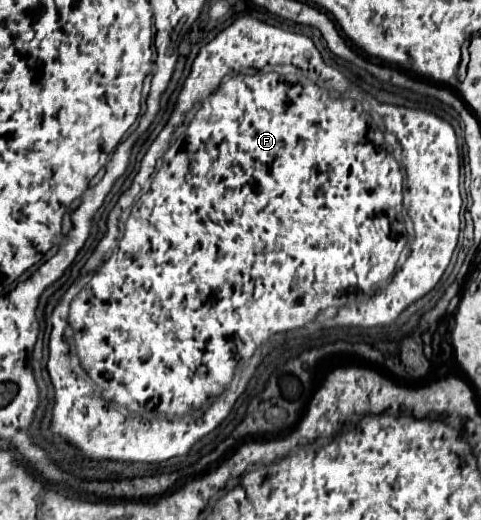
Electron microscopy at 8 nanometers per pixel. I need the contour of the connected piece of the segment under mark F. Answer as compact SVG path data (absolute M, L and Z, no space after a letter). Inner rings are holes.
M240 16L240 18L236 18L236 20L234 20L234 22L232 22L232 24L230 24L230 26L228 26L228 28L224 28L224 30L222 30L222 32L218 32L218 34L216 34L216 38L214 38L214 40L210 40L210 42L208 42L208 44L206 44L206 46L204 46L204 48L200 48L200 52L198 52L198 56L196 56L196 60L194 60L194 64L192 64L192 72L190 72L190 76L188 76L188 77L187 77L187 79L186 79L186 80L185 80L185 82L184 82L184 85L183 85L183 86L182 86L182 89L181 89L181 91L180 91L180 93L179 93L179 95L178 95L178 99L177 99L177 101L176 101L176 104L175 104L175 106L174 106L174 109L173 109L173 110L172 110L172 114L170 114L170 118L169 118L169 120L168 120L168 122L167 122L167 124L166 124L166 125L165 125L165 126L164 126L164 128L163 128L163 129L162 129L162 130L161 130L161 132L160 132L160 133L159 133L159 134L158 134L158 136L157 136L157 138L156 138L156 140L154 140L154 141L153 141L153 143L152 143L152 144L151 144L151 145L150 145L150 147L149 147L149 148L148 148L148 150L147 150L147 152L146 152L146 154L145 154L145 155L144 155L144 157L143 157L143 159L142 159L142 162L141 162L141 166L140 166L140 170L139 170L139 172L138 172L138 173L137 173L137 175L136 175L136 176L135 176L135 178L134 178L134 180L133 180L133 182L132 182L132 184L131 184L131 186L130 186L130 187L129 187L129 189L128 189L128 190L126 190L126 191L125 191L125 192L124 192L124 193L123 193L123 194L122 194L122 195L121 195L121 196L120 196L120 198L119 198L119 199L118 199L118 202L117 202L117 204L116 204L116 205L115 205L115 206L114 206L114 208L113 208L113 209L112 209L112 211L111 211L111 212L110 212L110 214L109 214L109 216L108 216L108 219L107 219L107 229L106 229L106 233L105 233L105 235L104 235L104 237L103 237L103 238L102 238L102 240L101 240L101 241L100 241L100 242L99 242L99 243L98 243L98 245L97 245L97 246L96 246L96 249L95 249L95 251L93 251L93 253L92 253L92 255L91 255L91 257L90 257L90 259L88 259L88 261L87 261L87 262L86 262L86 264L85 264L85 265L84 265L84 267L83 267L83 269L82 269L82 273L83 273L83 272L84 272L84 270L85 270L85 273L92 273L92 278L90 278L90 282L88 282L88 284L86 284L86 286L84 286L84 288L82 288L82 290L80 290L80 292L78 292L78 294L76 294L76 298L74 298L74 300L72 300L72 302L70 302L70 312L68 312L68 314L67 314L67 313L65 313L65 312L67 312L67 311L62 311L62 312L61 312L61 311L58 311L58 310L59 310L59 308L57 308L57 307L62 307L62 308L63 308L63 309L64 309L64 306L62 306L62 303L60 303L60 302L62 302L62 300L60 300L60 301L58 301L58 305L57 305L57 306L56 306L56 307L55 307L55 309L54 309L54 311L53 311L53 312L52 312L52 314L51 314L51 315L50 315L50 317L49 317L49 318L50 318L50 319L49 319L49 320L50 320L50 321L51 321L51 322L52 322L52 323L53 323L53 328L52 328L52 331L51 331L51 334L50 334L50 338L49 338L49 359L48 359L48 363L47 363L47 366L46 366L46 369L47 369L47 371L48 371L48 374L49 374L49 376L50 376L50 380L52 380L52 386L54 386L54 406L52 406L52 422L50 422L50 432L52 432L52 434L56 434L56 436L60 436L60 438L64 438L64 440L66 440L66 442L68 442L68 444L70 444L70 446L72 446L72 448L74 448L74 450L78 450L78 452L80 452L80 456L82 456L82 458L86 458L86 460L112 460L112 462L146 462L146 464L154 464L154 462L164 462L164 460L170 460L170 458L174 458L174 456L184 456L184 454L188 454L188 450L190 450L190 448L192 448L192 446L194 446L194 444L196 444L196 442L198 442L198 440L202 440L202 438L204 438L204 436L206 436L206 434L210 434L210 432L212 432L212 430L214 430L214 428L216 428L216 426L220 426L220 424L222 424L222 420L224 420L224 418L226 418L226 416L228 416L228 414L230 414L230 412L231 412L231 411L232 411L232 409L233 409L233 408L234 408L234 404L235 404L235 403L236 403L236 401L237 401L237 400L238 400L238 396L241 396L241 395L242 395L242 394L243 394L243 393L244 393L244 392L245 392L245 390L246 390L246 388L247 388L247 386L248 386L248 383L249 383L249 381L250 381L250 380L251 380L251 378L252 378L252 377L253 377L253 376L254 376L254 374L255 374L255 370L256 370L256 368L257 368L257 366L258 366L258 364L259 364L259 362L260 362L260 360L262 360L262 359L263 359L263 358L264 358L264 356L266 356L266 355L267 355L267 353L268 353L268 351L269 351L269 354L270 354L270 353L271 353L271 350L272 350L272 348L270 348L270 347L269 347L269 346L268 346L268 347L267 347L267 348L263 348L263 349L262 349L262 351L261 351L261 352L257 352L257 353L255 353L255 355L254 355L254 352L256 352L256 350L260 350L260 348L262 348L262 346L264 346L264 342L268 342L268 340L270 340L270 338L272 338L272 336L274 336L274 334L278 334L278 332L288 332L288 330L298 330L298 328L304 328L304 326L306 326L306 324L310 324L310 325L308 325L308 337L309 337L309 336L311 336L311 335L312 335L312 334L313 334L313 333L315 333L315 332L316 332L316 331L318 331L318 330L321 330L321 329L324 329L324 328L334 328L334 327L342 327L342 328L349 328L349 327L354 327L354 328L358 328L358 326L360 326L360 328L374 328L374 326L392 326L392 324L394 324L394 322L396 322L396 318L398 318L398 316L400 316L400 314L402 314L402 310L406 310L406 308L408 308L408 306L410 306L410 304L412 304L412 302L416 302L416 300L418 300L418 298L422 298L422 296L426 296L426 294L428 294L428 292L430 292L430 290L432 290L432 288L434 288L434 286L436 286L436 284L438 284L438 280L440 280L440 278L442 278L442 274L444 274L444 270L446 270L446 266L448 266L448 262L450 262L450 258L452 258L452 252L454 252L454 250L452 250L452 246L454 246L454 248L456 248L456 242L458 242L458 237L459 237L459 234L460 234L460 210L462 210L462 204L463 204L463 201L462 201L462 196L460 196L460 150L458 150L458 138L456 138L456 132L454 132L454 128L452 128L452 126L450 126L450 124L448 124L448 122L446 122L446 120L444 120L444 118L440 118L440 116L436 116L436 114L434 114L434 112L428 112L428 110L422 110L422 108L406 108L406 106L394 106L394 104L374 104L374 108L376 108L376 110L378 110L378 112L380 112L380 114L382 114L382 118L384 118L384 125L385 125L385 127L386 127L386 131L388 131L388 132L384 132L384 136L385 136L385 143L384 143L384 144L383 144L383 145L381 145L381 146L376 146L376 144L374 144L374 142L372 142L372 140L370 140L370 138L368 138L368 130L370 130L370 128L368 128L368 118L370 118L370 114L368 114L368 112L366 112L366 110L364 110L364 108L362 108L362 104L360 104L360 102L358 102L358 100L356 100L356 98L354 98L354 100L352 100L352 98L348 98L348 96L344 96L344 94L340 94L340 92L334 92L334 90L330 90L330 88L324 88L324 84L320 84L320 86L318 86L318 84L314 84L314 80L310 80L310 78L308 78L308 76L306 76L306 74L302 74L302 72L300 72L300 74L286 74L286 76L280 76L280 74L276 74L276 72L268 72L268 74L264 74L264 72L262 72L262 70L260 70L260 68L264 68L264 66L266 66L266 64L294 64L294 66L298 66L298 68L300 68L300 70L302 70L302 72L304 72L304 70L308 70L308 68L314 68L314 70L318 70L318 74L320 74L320 78L322 78L322 80L328 80L328 82L330 82L330 84L332 84L332 88L336 88L336 90L340 90L340 92L346 92L346 90L348 90L348 80L346 80L346 76L344 76L344 74L340 74L340 72L336 72L336 70L334 70L334 68L330 68L330 66L326 66L326 64L324 64L324 62L322 62L322 56L320 56L320 52L318 52L318 50L316 50L316 46L314 46L314 42L312 42L312 40L310 40L310 38L306 38L306 36L300 36L300 34L294 34L294 32L286 32L286 30L282 30L282 28L276 28L276 26L270 26L270 24L266 24L266 22L262 22L262 20L258 20L258 18L254 18L254 16ZM246 68L256 68L256 72L254 72L254 74L234 74L234 76L232 76L232 72L238 72L238 70L240 70L240 72L246 72ZM200 100L204 100L204 102L202 102L202 106L200 106L200 110L198 110L198 112L196 112L196 116L194 116L194 120L190 120L190 124L188 124L188 126L186 126L186 130L184 130L184 134L180 134L180 136L178 136L178 138L176 138L176 140L174 140L174 142L171 142L171 141L172 141L172 139L173 139L173 133L174 133L174 130L176 130L176 128L178 128L178 126L180 126L180 124L182 124L182 120L184 120L184 114L186 114L186 112L188 112L188 110L190 110L190 108L192 108L192 106L194 106L194 104L196 104L196 102L200 102ZM160 160L162 160L162 166L160 166L160 168L158 168L158 170L156 170L156 166L157 166L157 164L158 164L158 163L157 163L157 162L160 162ZM144 182L150 182L150 186L148 186L148 188L144 188L144 186L142 186L142 184L144 184ZM120 218L124 218L124 220L126 220L126 222L124 222L124 236L122 236L122 240L120 240L120 242L119 242L119 239L120 239L120 230L119 230L119 224L120 224L120 222L119 222L119 219L120 219ZM350 298L354 298L354 304L348 304L348 300L350 300ZM70 328L72 328L72 334L74 334L74 336L72 336L72 338L74 338L74 348L76 348L76 358L78 358L78 362L80 362L80 368L82 368L82 370L84 370L84 372L86 372L86 374L88 374L88 376L80 376L80 368L76 368L76 366L72 366L72 368L68 368L68 360L72 360L72 354L70 354L70 346L66 346L66 348L65 348L65 347L64 347L64 344L61 344L61 343L60 343L60 342L63 342L63 340L65 340L65 337L66 337L66 333L65 333L65 332L66 332L66 331L69 331L69 330L70 330ZM242 360L244 360L244 362L247 362L247 363L246 363L246 364L245 364L245 366L244 366L244 367L246 367L246 368L244 368L244 370L242 370L242 372L241 372L241 373L240 373L240 379L238 379L238 388L234 388L234 382L232 382L232 380L234 380L234 374L236 374L236 370L238 370L238 366L240 366L240 364L242 364ZM84 378L90 378L90 380L92 380L92 382L94 382L94 384L96 384L96 386L98 386L98 388L88 388L88 384L80 384L80 380L84 380ZM108 408L112 408L112 412L120 412L120 416L124 416L124 420L120 420L120 418L116 418L116 416L108 416Z

